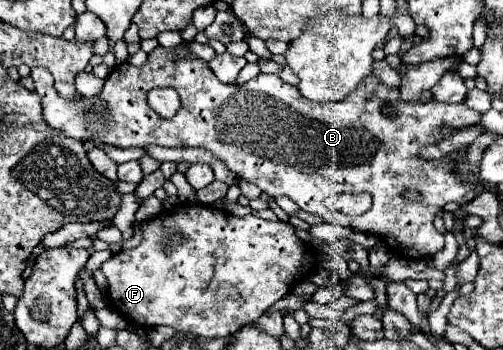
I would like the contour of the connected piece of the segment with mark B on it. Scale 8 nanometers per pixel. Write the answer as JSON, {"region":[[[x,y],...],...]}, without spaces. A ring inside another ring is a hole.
{"region":[[[182,42],[174,48],[158,46],[148,54],[144,66],[136,68],[128,62],[118,64],[112,72],[104,78],[104,86],[98,96],[92,98],[78,98],[64,100],[56,88],[52,74],[46,68],[32,68],[32,80],[36,86],[36,94],[42,100],[42,116],[50,128],[64,132],[64,136],[80,140],[80,142],[94,142],[94,146],[110,144],[116,148],[132,148],[132,146],[168,146],[168,148],[204,148],[218,160],[222,160],[238,178],[256,184],[262,192],[270,198],[286,196],[294,200],[302,210],[322,216],[326,222],[350,226],[358,232],[370,232],[382,238],[396,254],[404,258],[428,258],[444,248],[444,236],[436,232],[434,218],[440,210],[440,204],[448,202],[468,202],[474,198],[474,190],[470,184],[458,180],[456,164],[448,160],[424,160],[420,156],[422,146],[437,145],[443,136],[440,132],[442,124],[450,126],[468,126],[480,120],[480,112],[470,110],[466,104],[446,104],[446,112],[442,110],[444,104],[432,102],[402,102],[400,90],[384,86],[374,76],[366,78],[360,88],[346,96],[342,102],[328,102],[316,104],[304,100],[298,88],[282,82],[274,74],[258,74],[246,84],[224,84],[212,76],[206,60],[196,58],[190,52],[190,42]],[[170,86],[178,92],[182,106],[174,118],[164,120],[160,118],[146,102],[146,92],[152,88]],[[390,106],[396,114],[386,116],[382,108]],[[408,190],[418,192],[418,202],[406,202],[404,194]],[[368,192],[372,196],[372,208],[366,214],[356,214],[350,218],[334,208],[336,196],[340,194],[362,194]]]}

